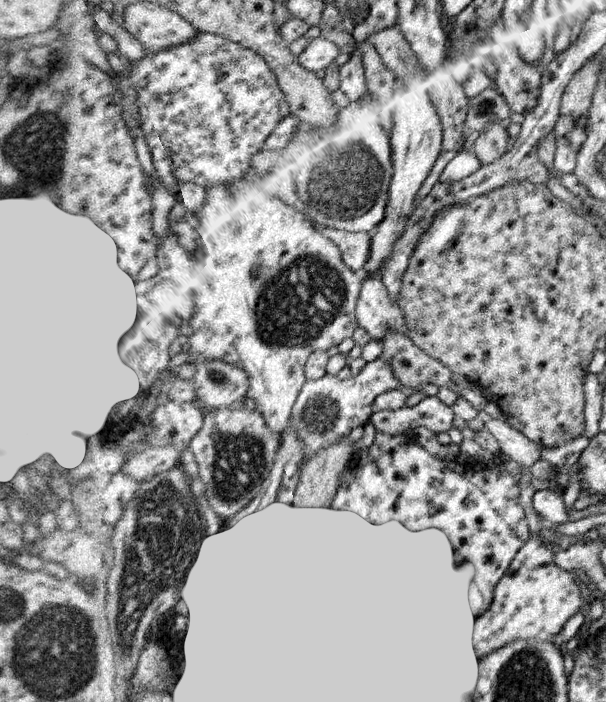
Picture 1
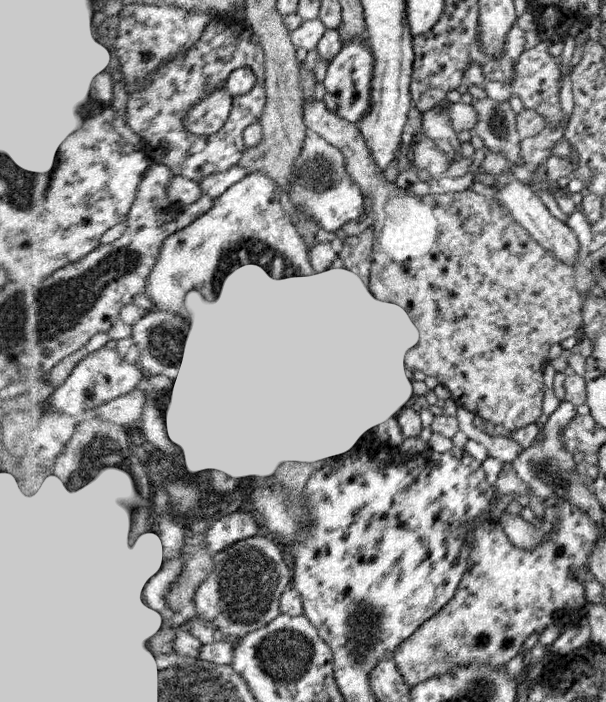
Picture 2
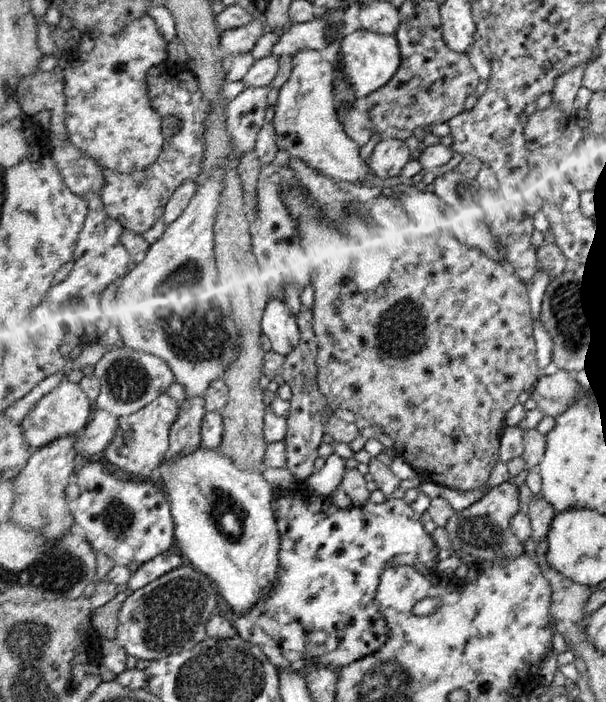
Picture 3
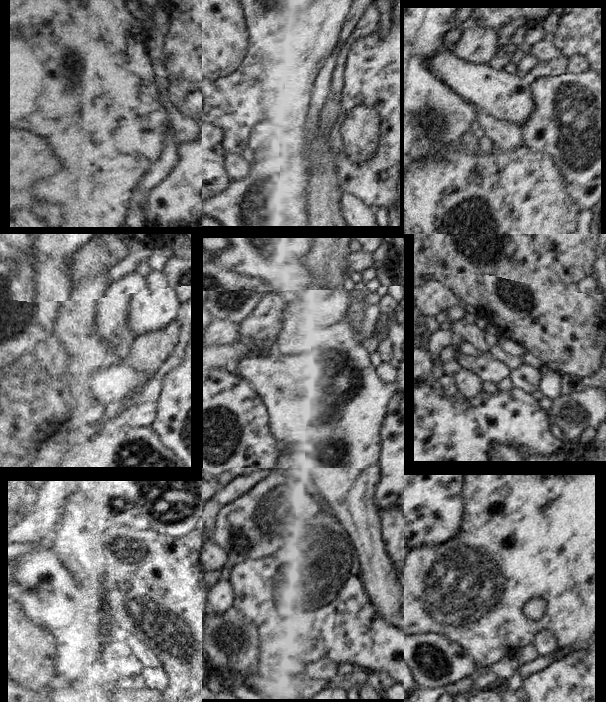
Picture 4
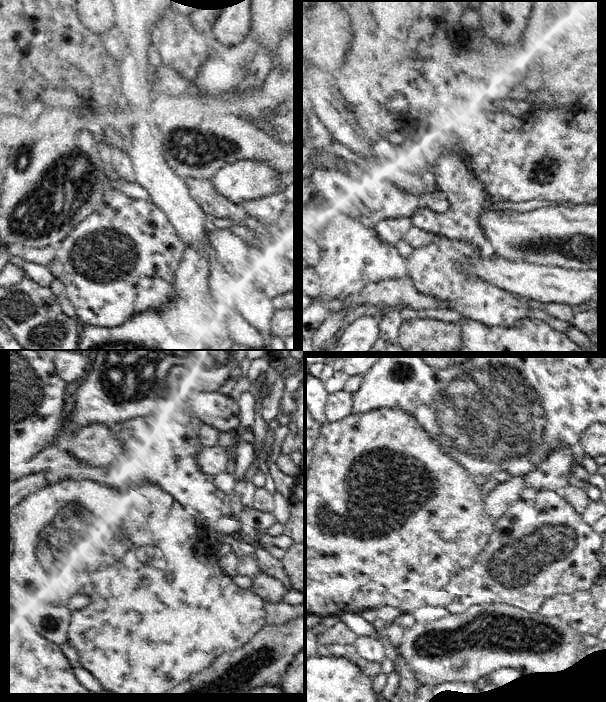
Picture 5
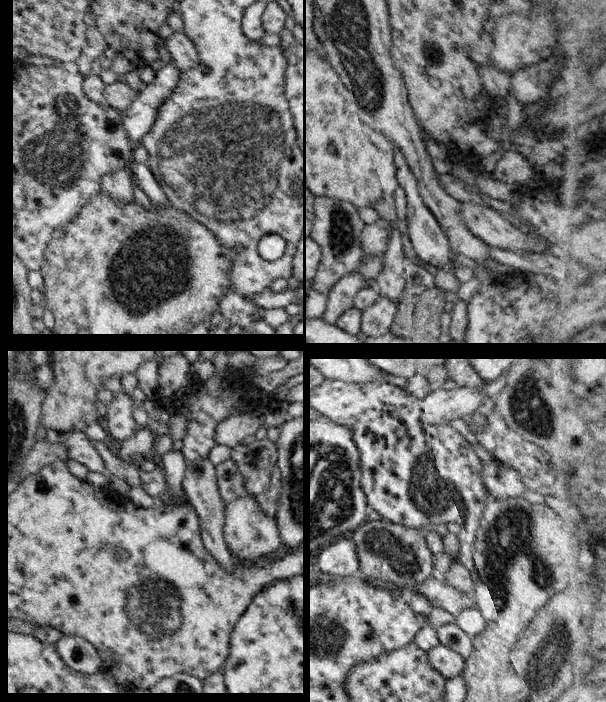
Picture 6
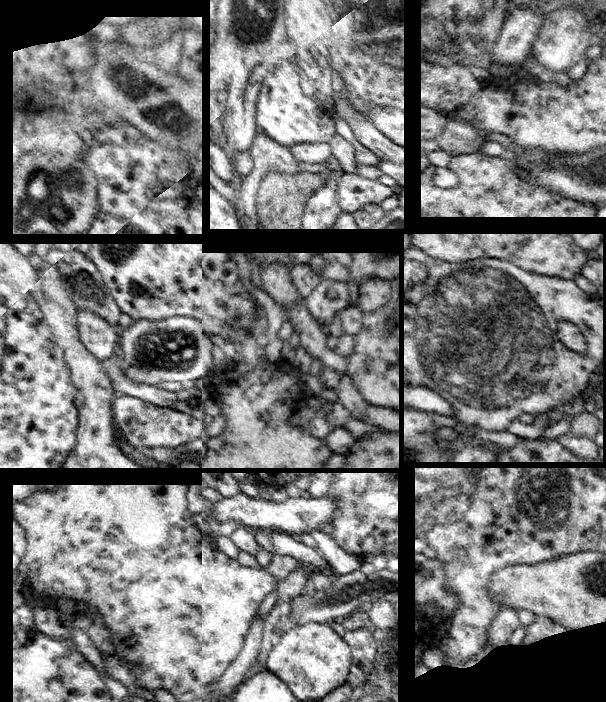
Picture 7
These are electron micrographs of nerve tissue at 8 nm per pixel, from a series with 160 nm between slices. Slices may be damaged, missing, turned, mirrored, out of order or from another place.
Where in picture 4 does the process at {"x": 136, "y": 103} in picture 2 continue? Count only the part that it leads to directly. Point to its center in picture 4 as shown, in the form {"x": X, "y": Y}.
{"x": 235, "y": 105}

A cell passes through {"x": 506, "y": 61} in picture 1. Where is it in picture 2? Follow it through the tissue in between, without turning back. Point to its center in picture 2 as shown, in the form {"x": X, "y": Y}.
{"x": 497, "y": 125}

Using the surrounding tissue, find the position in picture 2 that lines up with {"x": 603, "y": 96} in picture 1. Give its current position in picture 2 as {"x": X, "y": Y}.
{"x": 564, "y": 124}

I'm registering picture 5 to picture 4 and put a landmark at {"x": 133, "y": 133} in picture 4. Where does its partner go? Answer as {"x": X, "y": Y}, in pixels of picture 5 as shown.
{"x": 385, "y": 119}

